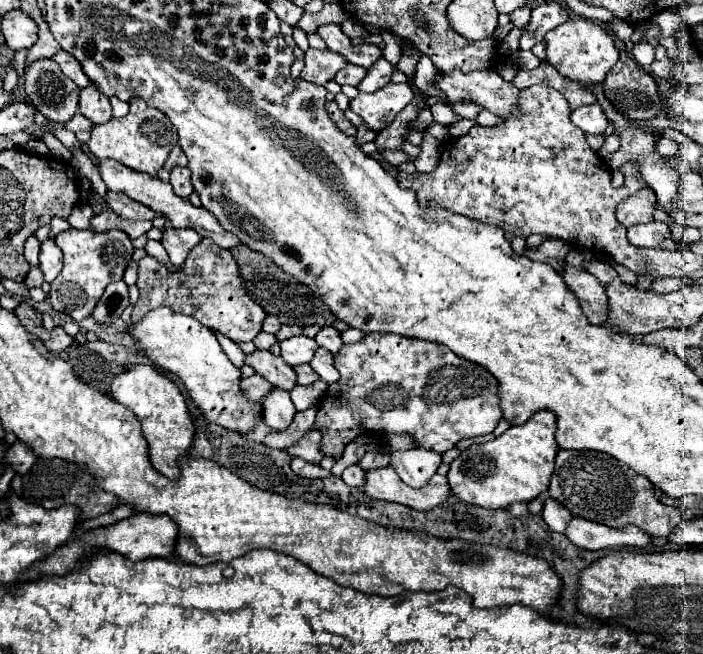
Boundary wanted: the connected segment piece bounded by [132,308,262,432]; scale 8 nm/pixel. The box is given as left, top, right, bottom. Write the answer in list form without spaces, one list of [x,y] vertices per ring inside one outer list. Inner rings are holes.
[[[156,308],[146,314],[132,328],[136,348],[146,352],[160,368],[174,372],[188,388],[190,398],[202,410],[208,422],[216,422],[236,432],[250,432],[262,422],[262,404],[248,402],[244,390],[240,390],[242,372],[224,354],[216,334],[200,324],[194,316],[172,312],[170,308]]]

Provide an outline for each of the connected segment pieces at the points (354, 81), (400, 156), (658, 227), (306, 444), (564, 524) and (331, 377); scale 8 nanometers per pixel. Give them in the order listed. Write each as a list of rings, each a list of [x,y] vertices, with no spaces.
[[[346,64],[344,66],[344,70],[340,70],[338,74],[336,74],[336,82],[340,84],[340,86],[344,86],[344,84],[352,84],[352,86],[358,86],[362,80],[364,80],[364,74],[366,74],[368,70],[366,68],[362,68],[362,66],[356,66],[356,64]]]
[[[386,151],[382,156],[385,158],[387,162],[394,166],[399,166],[401,163],[412,162],[414,163],[415,158],[407,155],[403,151]]]
[[[650,222],[650,224],[638,224],[628,228],[628,242],[634,246],[650,246],[650,248],[662,248],[662,250],[680,250],[682,244],[672,240],[672,234],[664,222]]]
[[[320,430],[308,432],[308,436],[304,436],[304,438],[298,442],[298,446],[288,448],[288,454],[292,454],[294,458],[300,456],[300,458],[304,458],[304,460],[308,460],[308,462],[320,464],[320,460],[324,458],[324,454],[320,454],[320,438],[322,438]]]
[[[546,498],[544,502],[544,510],[542,510],[542,518],[544,522],[550,526],[550,530],[564,534],[568,528],[568,522],[574,518],[562,504],[558,504],[552,498]]]
[[[318,348],[310,366],[314,368],[314,372],[326,382],[326,384],[332,384],[340,378],[338,370],[332,368],[332,360],[334,360],[334,354],[330,354],[326,348]]]

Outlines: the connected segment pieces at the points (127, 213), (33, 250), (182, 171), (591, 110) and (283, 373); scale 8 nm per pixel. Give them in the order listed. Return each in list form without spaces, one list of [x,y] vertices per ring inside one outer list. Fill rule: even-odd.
[[[108,192],[106,194],[106,206],[112,212],[116,212],[118,216],[128,218],[128,220],[154,220],[156,218],[154,210],[150,210],[148,206],[144,206],[144,204],[132,200],[120,192]]]
[[[30,234],[30,238],[26,240],[26,246],[24,246],[24,258],[30,262],[30,266],[36,266],[38,254],[40,254],[40,242],[38,242],[36,234]]]
[[[174,166],[170,172],[170,184],[174,188],[174,192],[182,198],[188,198],[194,190],[192,186],[192,174],[186,166]]]
[[[598,104],[592,106],[580,106],[570,114],[572,122],[584,132],[584,134],[602,134],[608,126],[606,116]]]
[[[256,350],[256,352],[248,354],[246,364],[250,364],[258,374],[262,374],[276,388],[292,390],[298,384],[294,368],[288,366],[280,356],[274,356],[268,350]]]

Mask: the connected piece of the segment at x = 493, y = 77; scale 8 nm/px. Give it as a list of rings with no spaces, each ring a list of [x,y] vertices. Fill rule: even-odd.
[[[454,70],[452,74],[438,76],[438,88],[446,92],[450,104],[458,100],[472,100],[502,118],[512,118],[512,114],[520,114],[520,90],[512,82],[502,80],[496,72],[464,74],[460,70]]]

